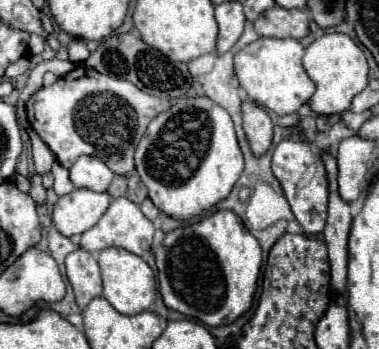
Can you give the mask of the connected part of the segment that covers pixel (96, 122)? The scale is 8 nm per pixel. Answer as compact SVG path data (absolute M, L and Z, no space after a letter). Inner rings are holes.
M85 65L75 67L51 87L41 87L29 105L31 127L63 167L69 169L79 155L95 155L115 175L127 175L135 169L133 153L147 125L171 107L169 101L143 93L125 79L101 75Z

